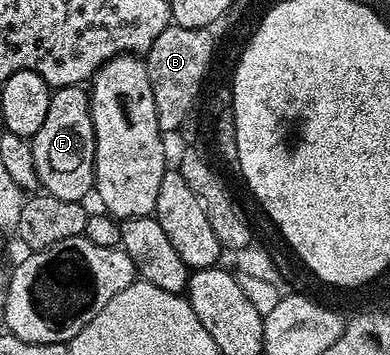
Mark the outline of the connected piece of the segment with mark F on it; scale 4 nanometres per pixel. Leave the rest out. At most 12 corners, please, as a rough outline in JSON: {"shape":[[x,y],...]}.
{"shape":[[83,86],[57,87],[32,164],[47,194],[93,194],[96,130]]}

